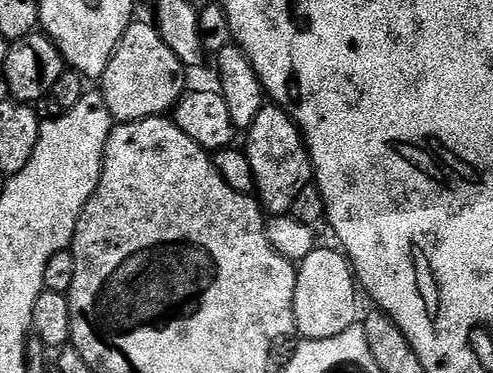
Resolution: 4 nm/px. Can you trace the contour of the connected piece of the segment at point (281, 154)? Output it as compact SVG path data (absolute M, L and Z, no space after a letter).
M271 102L261 110L261 114L257 114L253 126L246 129L245 136L245 151L249 166L253 166L255 192L264 213L271 216L288 215L293 202L297 202L297 194L308 188L313 180L311 156L307 153L302 132L288 109Z

